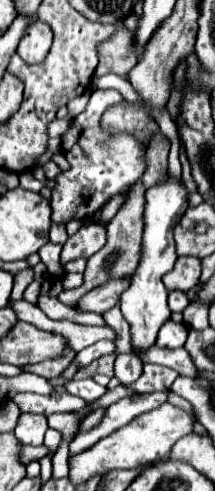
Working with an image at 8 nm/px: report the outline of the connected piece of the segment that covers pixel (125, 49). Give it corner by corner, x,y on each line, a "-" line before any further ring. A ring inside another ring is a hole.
118,26
116,34
100,44
100,64
96,72
114,72
118,76
128,76
130,68
138,62
132,52
132,32
128,32
124,26

